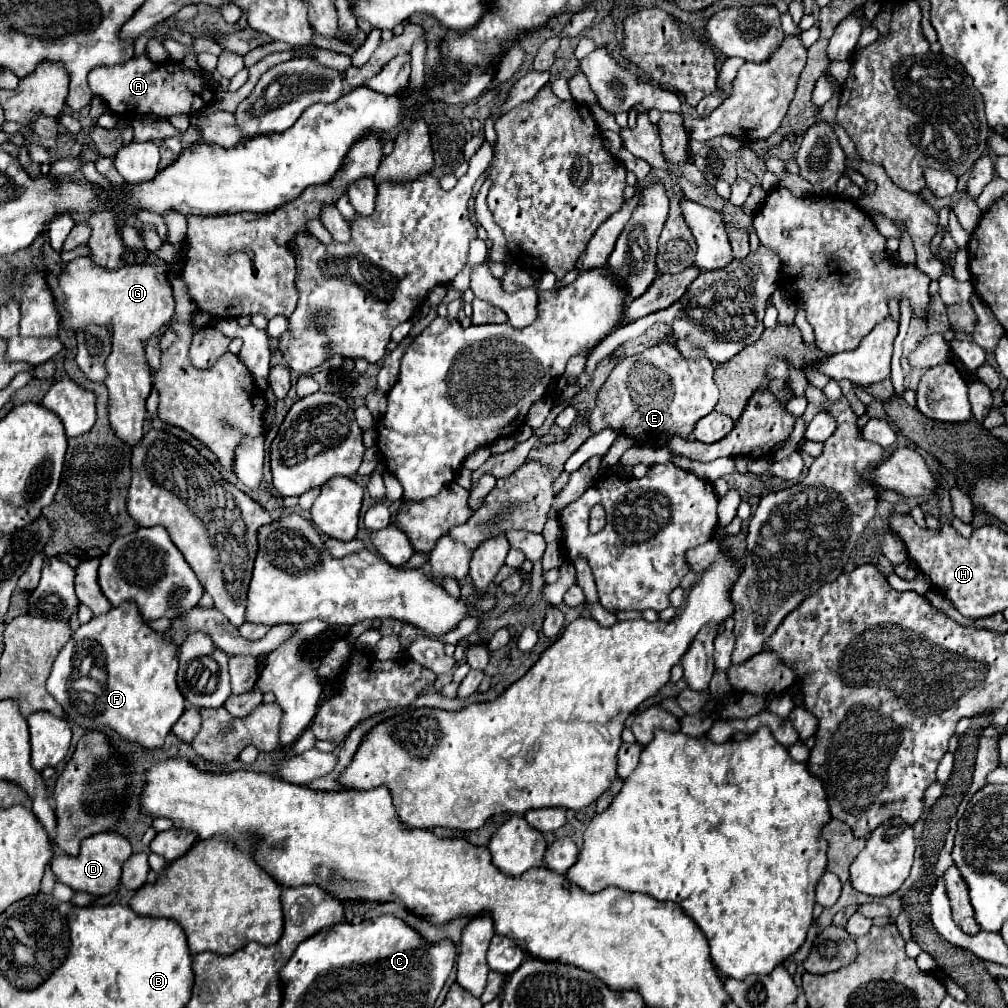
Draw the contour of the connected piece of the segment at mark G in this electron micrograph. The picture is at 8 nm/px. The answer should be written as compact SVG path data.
M91 258L71 260L61 278L45 270L45 282L53 294L63 328L71 334L85 330L89 324L107 328L111 336L111 354L107 362L107 390L109 390L109 422L115 434L129 446L135 446L143 436L145 400L151 392L151 370L145 360L143 342L151 338L173 316L173 294L161 268L145 264L127 264L121 270L109 272Z

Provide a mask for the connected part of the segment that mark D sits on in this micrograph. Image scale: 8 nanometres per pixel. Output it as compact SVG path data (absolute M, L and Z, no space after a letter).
M101 832L85 838L77 856L55 854L51 860L51 870L55 872L57 882L73 888L75 892L87 892L93 896L109 894L121 878L121 866L131 856L131 844L125 836L117 832Z

